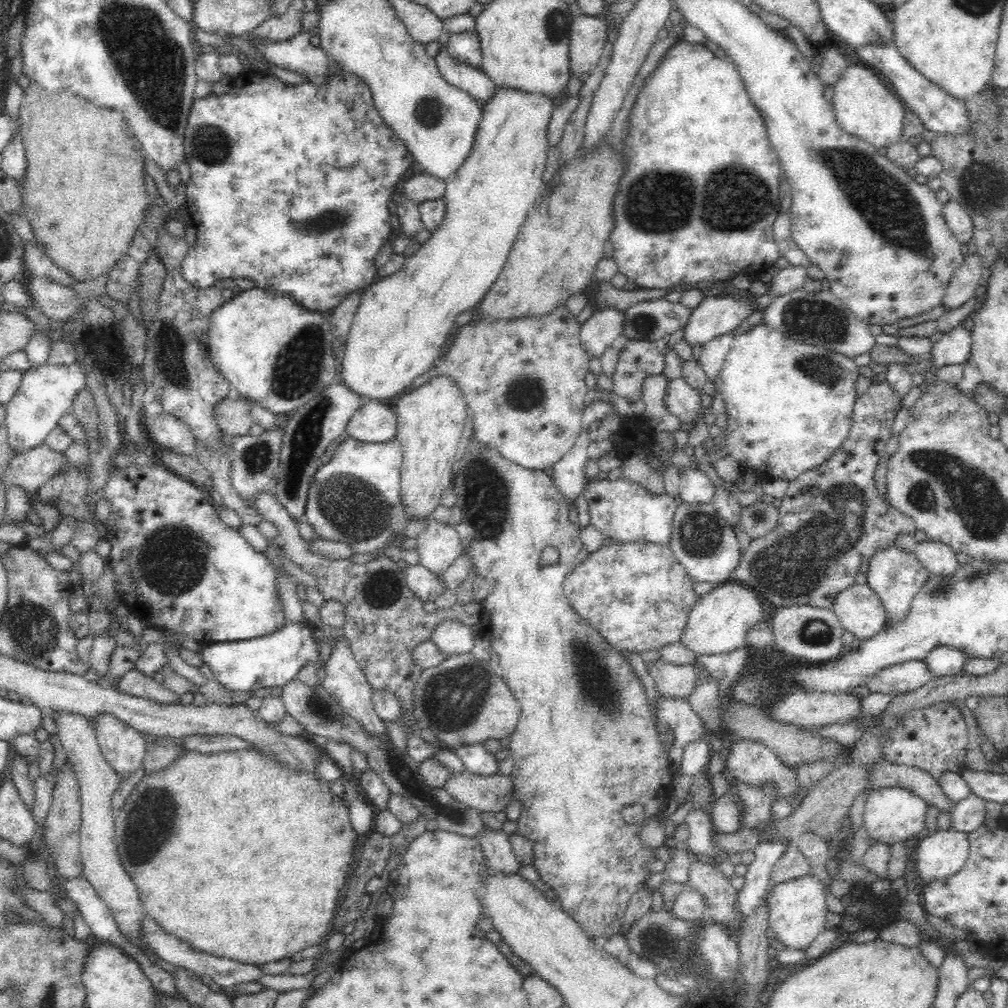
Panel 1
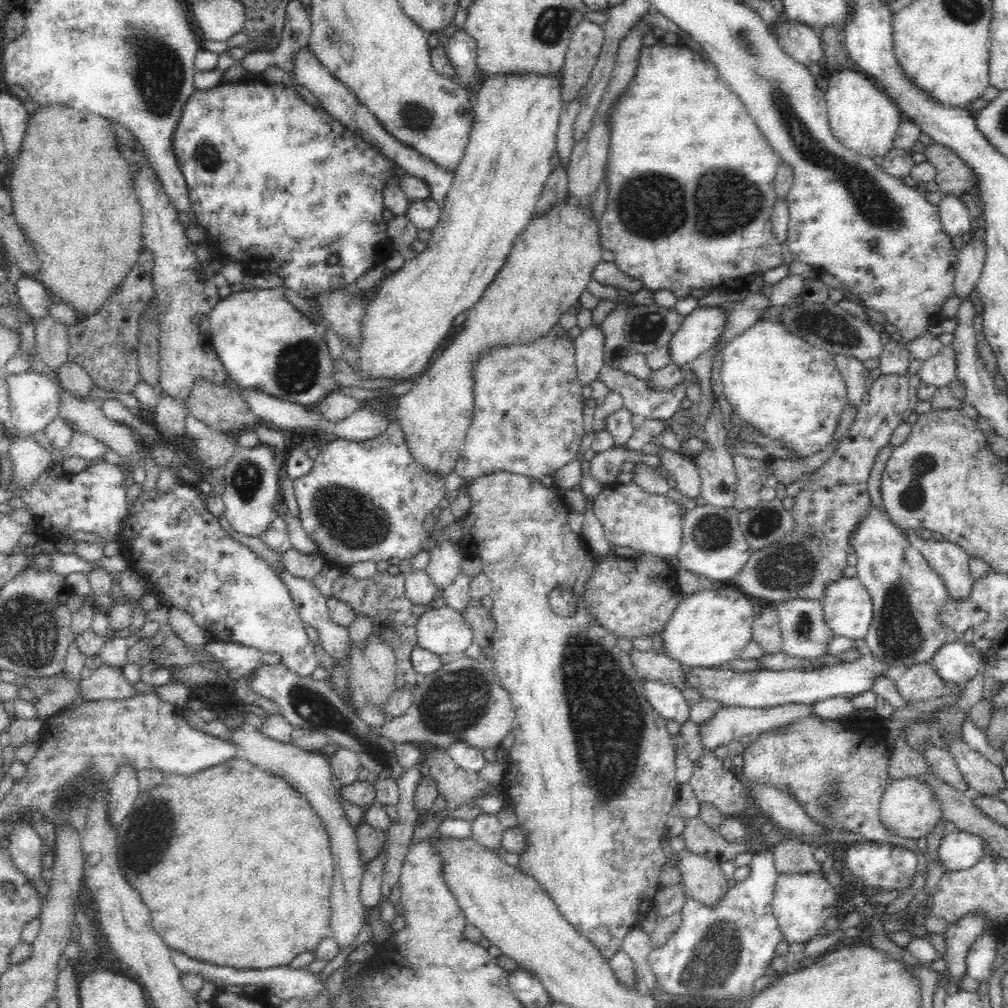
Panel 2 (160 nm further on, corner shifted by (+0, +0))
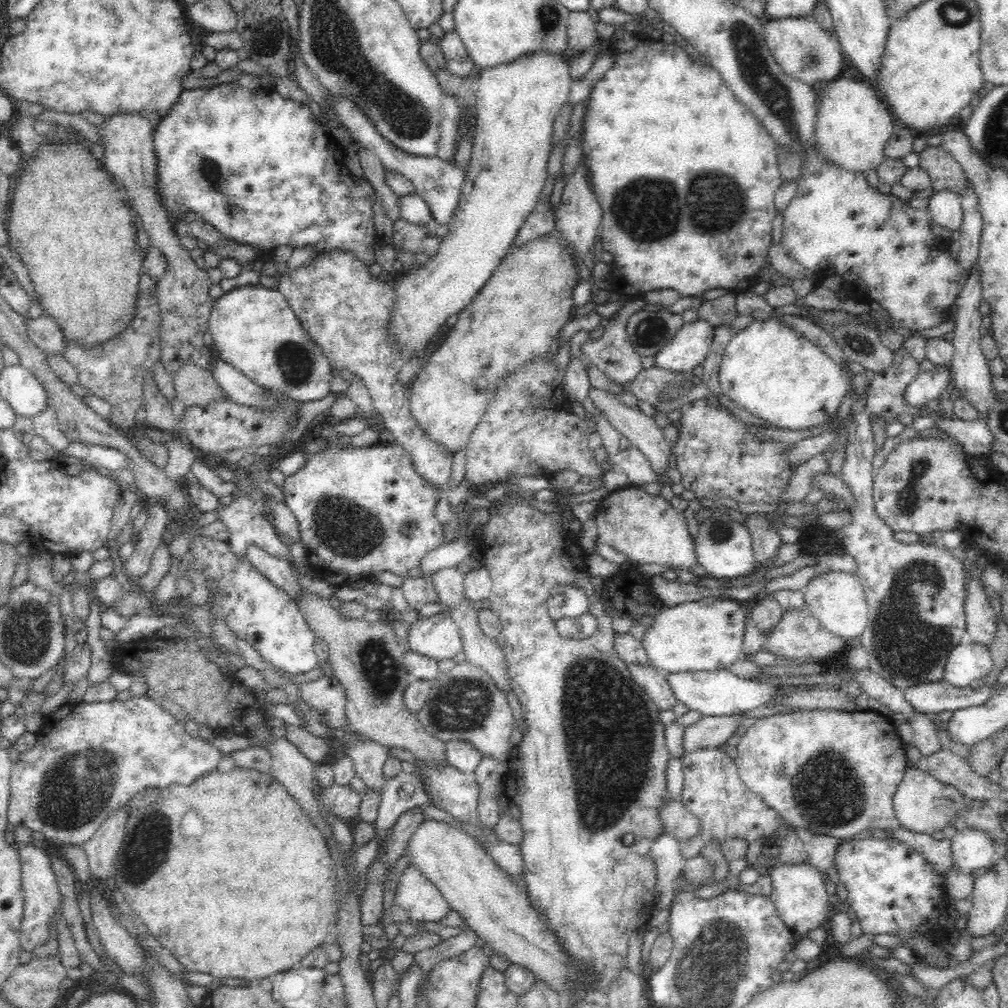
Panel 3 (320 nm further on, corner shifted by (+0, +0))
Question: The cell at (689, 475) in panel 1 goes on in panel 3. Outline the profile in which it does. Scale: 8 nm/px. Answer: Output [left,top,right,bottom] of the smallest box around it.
[588,386,670,474]

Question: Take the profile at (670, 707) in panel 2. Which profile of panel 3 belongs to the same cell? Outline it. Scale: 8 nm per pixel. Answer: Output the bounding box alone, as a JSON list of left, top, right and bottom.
[626,664,676,711]

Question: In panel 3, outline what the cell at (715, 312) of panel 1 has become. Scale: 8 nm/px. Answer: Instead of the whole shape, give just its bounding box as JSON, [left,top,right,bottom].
[653,319,714,373]

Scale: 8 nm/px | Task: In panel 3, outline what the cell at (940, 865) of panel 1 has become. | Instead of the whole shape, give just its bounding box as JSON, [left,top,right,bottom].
[951,828,1000,873]

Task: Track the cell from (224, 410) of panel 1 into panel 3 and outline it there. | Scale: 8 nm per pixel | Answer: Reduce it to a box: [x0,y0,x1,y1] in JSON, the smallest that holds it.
[173,363,225,406]

